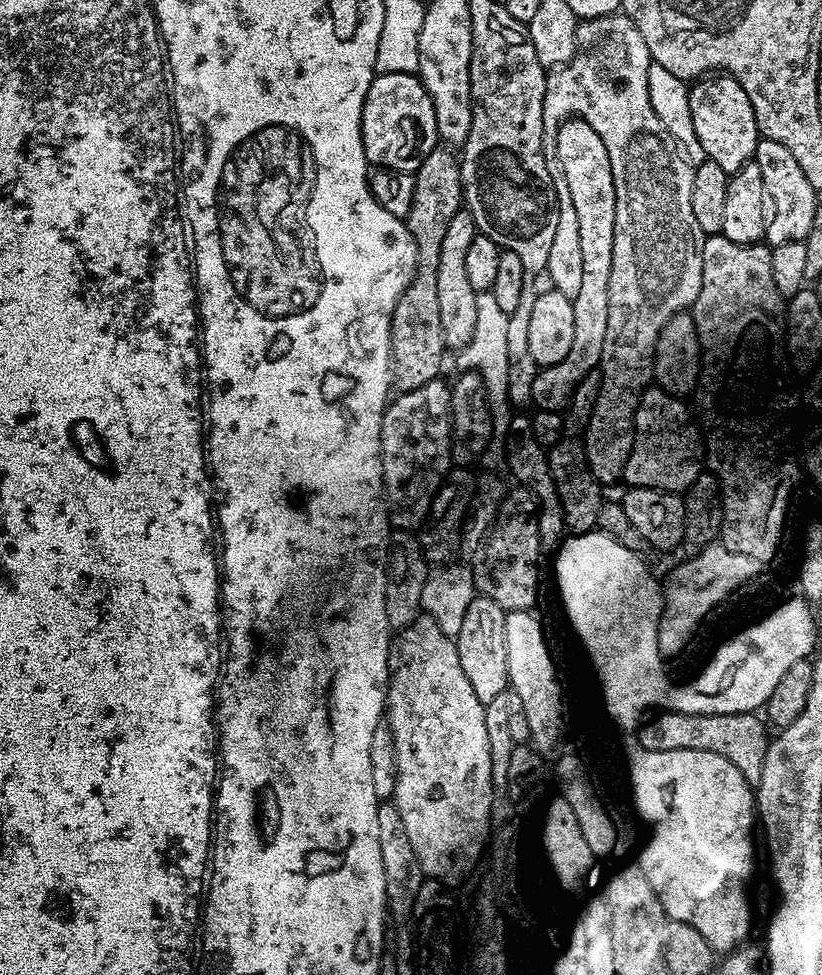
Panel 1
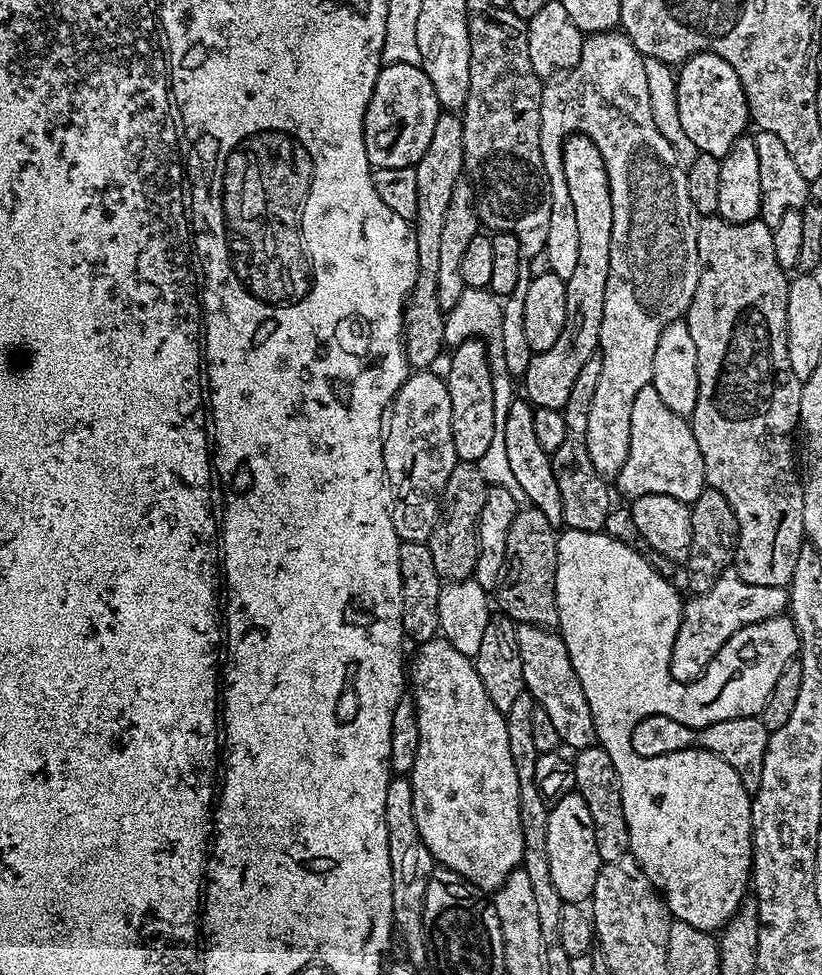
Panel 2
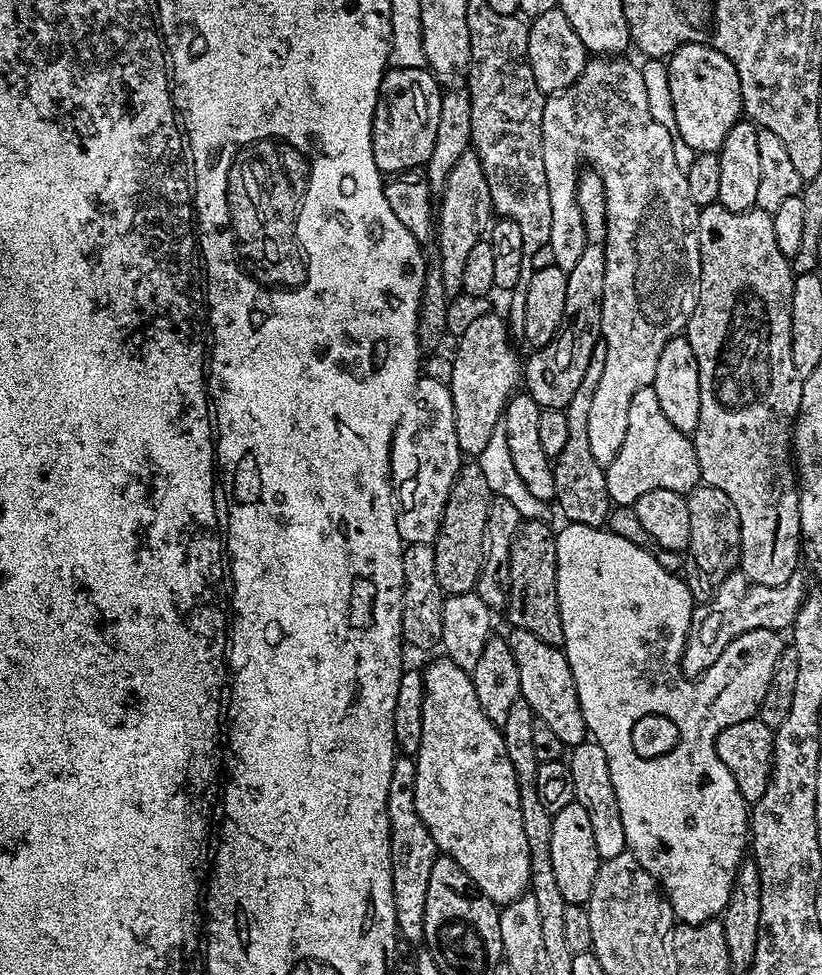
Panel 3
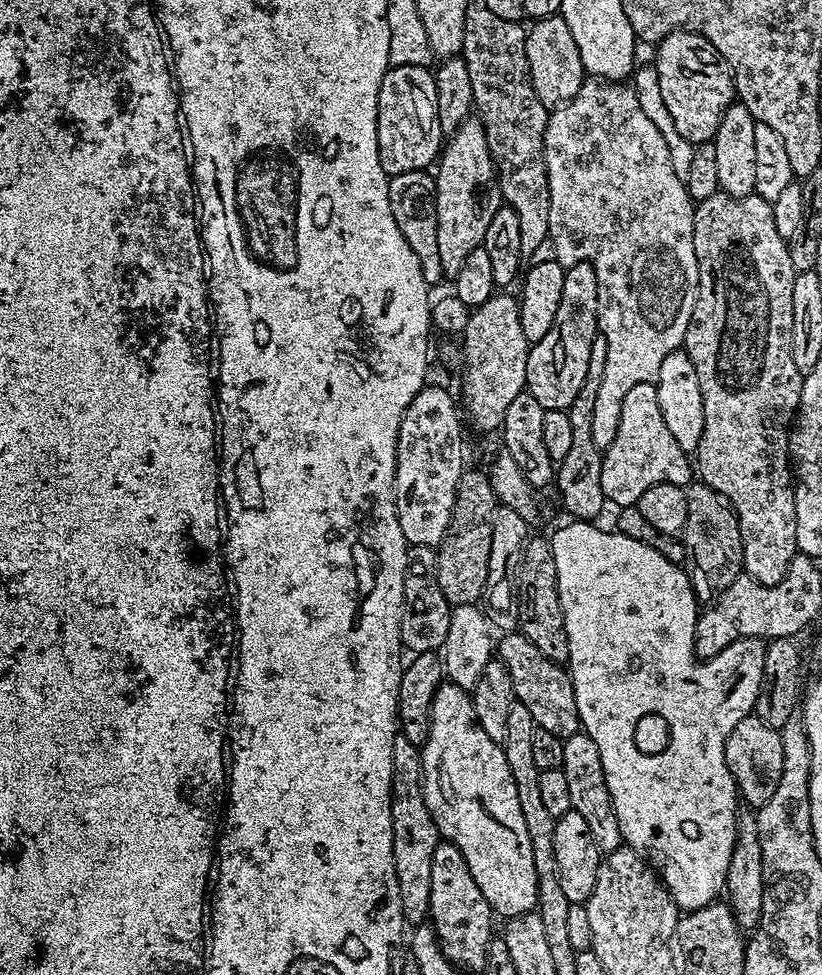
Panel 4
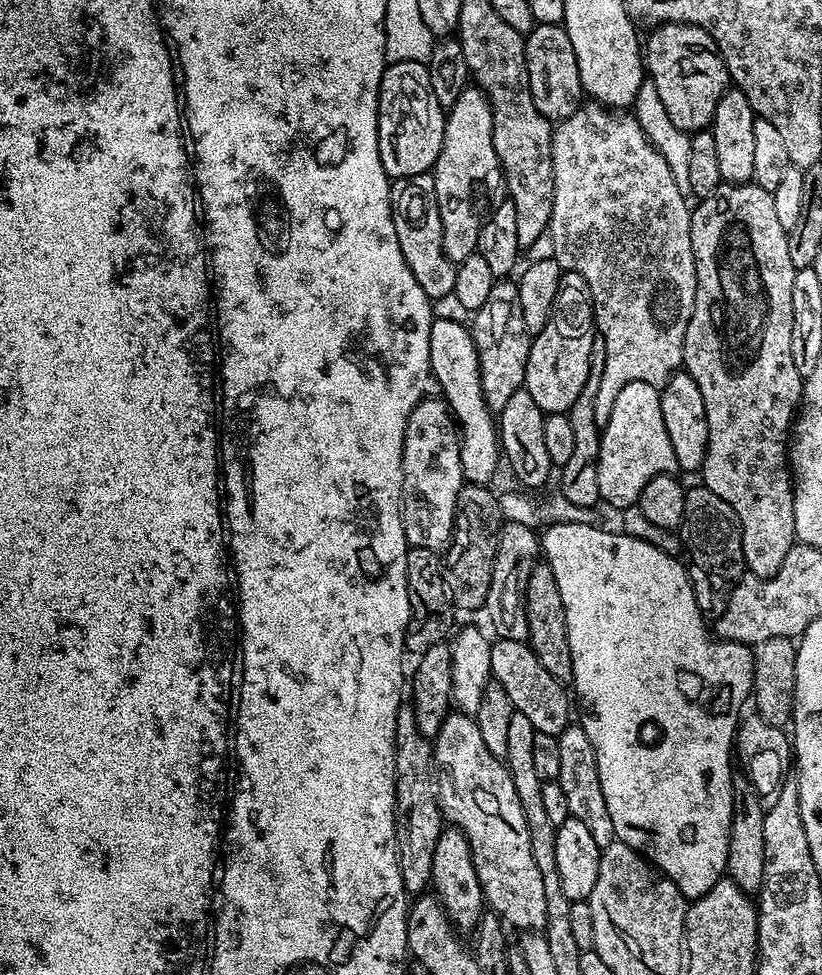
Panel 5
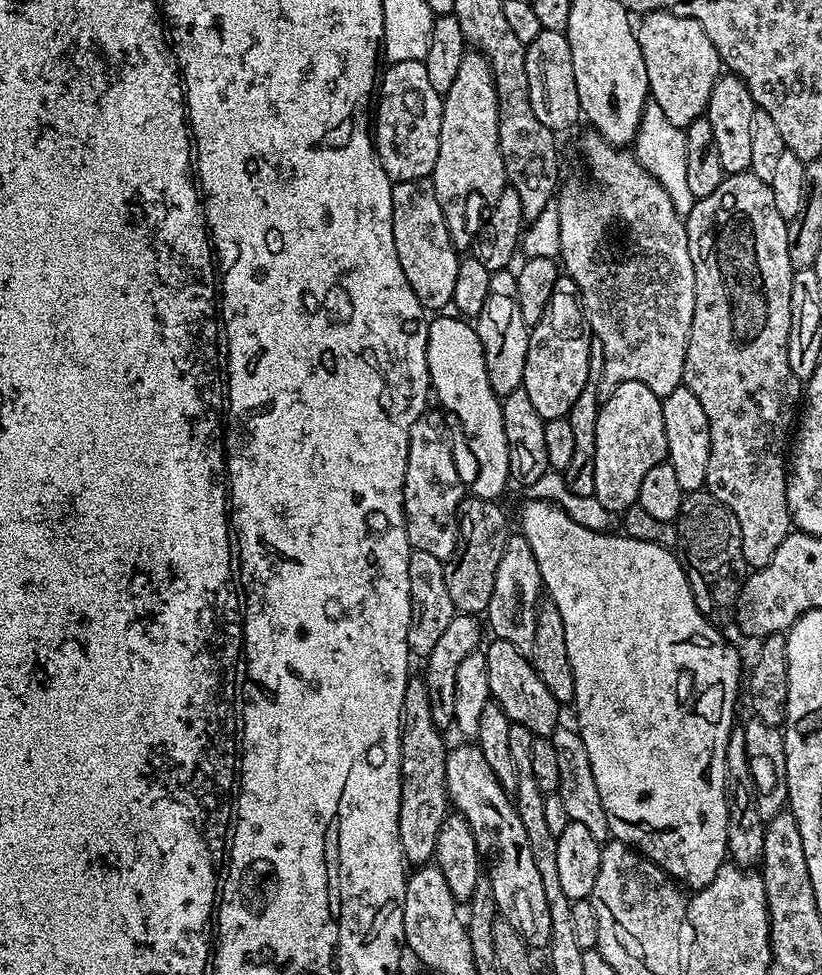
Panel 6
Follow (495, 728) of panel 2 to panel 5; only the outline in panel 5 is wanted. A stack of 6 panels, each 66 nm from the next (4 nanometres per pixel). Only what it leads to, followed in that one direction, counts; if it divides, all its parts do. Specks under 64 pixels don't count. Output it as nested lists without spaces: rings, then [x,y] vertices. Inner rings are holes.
[[[459,710],[449,711],[448,717],[442,722],[432,745],[432,762],[436,773],[436,795],[443,819],[451,827],[466,834],[487,907],[499,914],[505,925],[512,927],[513,924],[519,930],[543,929],[546,922],[546,886],[542,886],[542,874],[530,850],[526,814],[522,814],[522,802],[518,802],[518,790],[514,790],[507,763],[494,758],[494,754],[486,750],[486,742],[478,731],[475,719]]]

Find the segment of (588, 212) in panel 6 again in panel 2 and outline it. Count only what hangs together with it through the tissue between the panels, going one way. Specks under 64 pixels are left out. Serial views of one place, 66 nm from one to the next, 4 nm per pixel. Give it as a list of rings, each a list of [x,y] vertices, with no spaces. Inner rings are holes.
[[[623,31],[593,32],[585,35],[582,46],[582,58],[572,67],[571,72],[555,82],[544,84],[542,94],[542,110],[539,120],[539,149],[542,151],[543,170],[547,174],[548,188],[551,194],[550,234],[546,234],[544,251],[550,256],[551,272],[558,274],[566,281],[570,274],[574,274],[574,266],[578,266],[578,226],[574,223],[574,206],[570,206],[570,190],[567,189],[565,167],[562,166],[564,154],[564,141],[573,134],[588,136],[604,159],[604,165],[610,178],[612,191],[612,205],[614,206],[614,230],[612,231],[612,248],[610,250],[610,274],[606,282],[606,302],[604,303],[604,317],[600,331],[600,347],[598,354],[602,358],[602,378],[598,382],[598,390],[594,390],[594,402],[590,402],[590,426],[586,426],[586,450],[590,450],[590,462],[594,462],[594,470],[605,480],[615,481],[617,474],[626,462],[626,454],[630,454],[630,410],[634,410],[634,398],[638,398],[638,390],[642,386],[651,384],[652,371],[654,370],[654,350],[658,350],[658,338],[662,338],[662,330],[670,322],[681,319],[687,313],[690,302],[694,298],[694,290],[698,286],[700,277],[700,263],[698,262],[698,230],[702,219],[700,213],[694,210],[690,202],[690,190],[686,190],[686,168],[678,158],[674,146],[666,138],[662,138],[662,130],[658,130],[658,122],[654,122],[654,114],[650,110],[650,86],[646,86],[645,57],[640,55],[628,36]],[[557,83],[557,84],[556,84]],[[632,120],[636,123],[636,136],[632,133]],[[648,172],[648,180],[640,180]]]

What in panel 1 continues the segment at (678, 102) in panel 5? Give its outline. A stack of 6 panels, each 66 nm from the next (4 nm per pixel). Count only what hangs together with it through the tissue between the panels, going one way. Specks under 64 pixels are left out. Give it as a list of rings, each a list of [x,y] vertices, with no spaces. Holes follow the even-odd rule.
[[[708,74],[697,79],[689,87],[688,97],[690,98],[690,118],[694,118],[694,132],[698,134],[700,152],[707,159],[718,162],[718,166],[722,166],[722,170],[726,170],[730,174],[735,172],[750,158],[750,150],[756,150],[756,141],[761,139],[754,118],[754,106],[750,106],[750,98],[736,79],[727,74]]]

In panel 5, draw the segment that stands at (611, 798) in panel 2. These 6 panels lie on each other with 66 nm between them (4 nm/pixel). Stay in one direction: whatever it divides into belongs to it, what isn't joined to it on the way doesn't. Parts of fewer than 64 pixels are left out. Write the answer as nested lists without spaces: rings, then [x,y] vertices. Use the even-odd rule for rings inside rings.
[[[569,723],[558,738],[560,785],[566,793],[566,802],[570,806],[570,816],[590,829],[594,842],[603,850],[616,839],[614,822],[610,822],[610,810],[606,810],[606,798],[602,798],[602,782],[598,782],[598,758],[594,746],[579,723]]]

